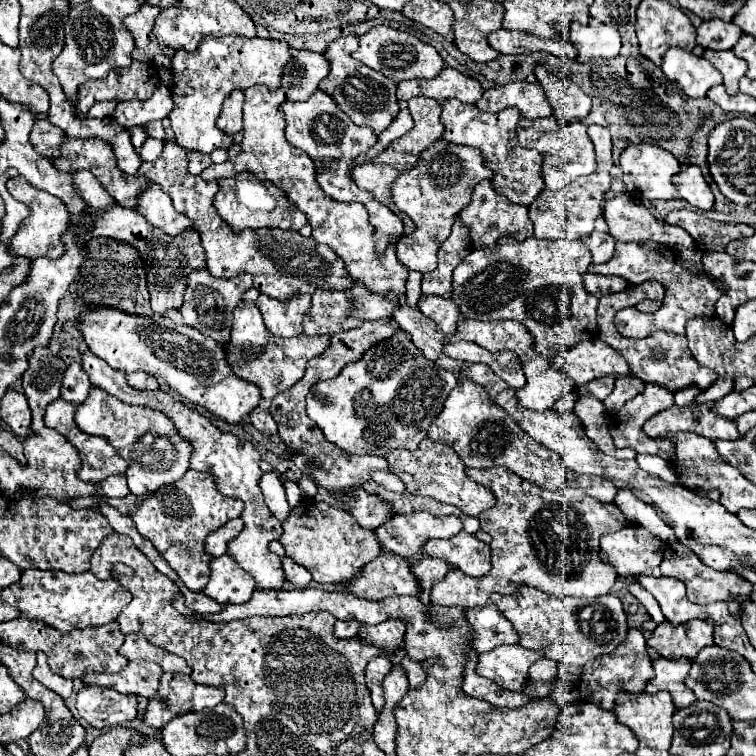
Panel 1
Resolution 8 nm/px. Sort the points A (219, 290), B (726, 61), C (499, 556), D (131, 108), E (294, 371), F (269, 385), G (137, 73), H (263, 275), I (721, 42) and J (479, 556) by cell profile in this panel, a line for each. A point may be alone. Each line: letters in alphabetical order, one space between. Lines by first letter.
A
B
C
D
E F
G
H
I
J

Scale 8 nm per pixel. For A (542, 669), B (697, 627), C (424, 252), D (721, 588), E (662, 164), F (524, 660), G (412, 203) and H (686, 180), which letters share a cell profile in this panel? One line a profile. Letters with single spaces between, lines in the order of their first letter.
A
B
C G
D
E
F
H

